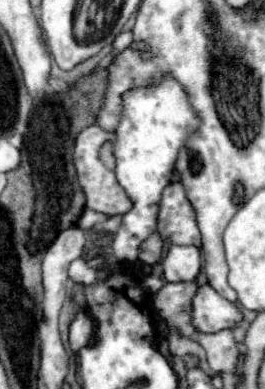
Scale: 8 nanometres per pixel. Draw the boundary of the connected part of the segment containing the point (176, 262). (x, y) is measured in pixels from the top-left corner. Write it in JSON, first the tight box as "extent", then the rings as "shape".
{"extent":[163,246,201,282],"shape":[[[171,246],[163,262],[167,282],[191,282],[201,270],[201,254],[195,246]]]}

